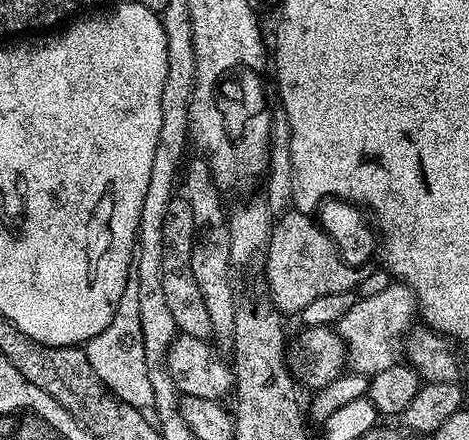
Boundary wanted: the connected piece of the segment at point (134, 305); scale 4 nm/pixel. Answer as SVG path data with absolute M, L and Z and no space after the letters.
M136 269L129 273L123 296L120 297L108 328L90 339L84 350L93 371L118 399L141 411L153 408L155 394L150 381L150 364L144 349L143 326L140 325L140 281Z

